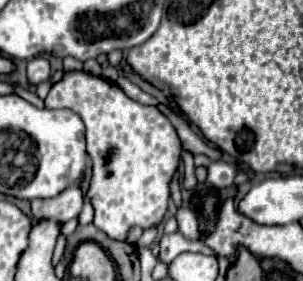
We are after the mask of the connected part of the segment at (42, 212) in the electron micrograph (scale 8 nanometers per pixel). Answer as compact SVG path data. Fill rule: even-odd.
M69 186L55 198L33 200L31 206L33 206L33 216L37 218L55 218L59 222L67 222L81 214L83 190L79 186Z

